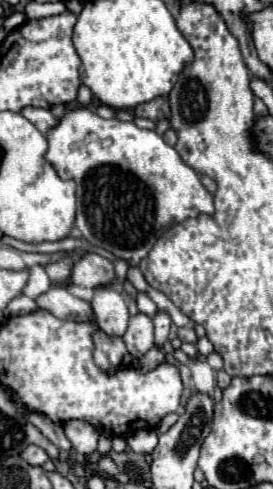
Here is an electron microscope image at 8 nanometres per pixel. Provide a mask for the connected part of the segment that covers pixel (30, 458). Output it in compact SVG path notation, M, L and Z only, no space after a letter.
M27 446L25 452L21 454L21 458L27 460L31 466L41 466L45 460L49 460L49 456L45 454L45 450L39 448L39 446Z

